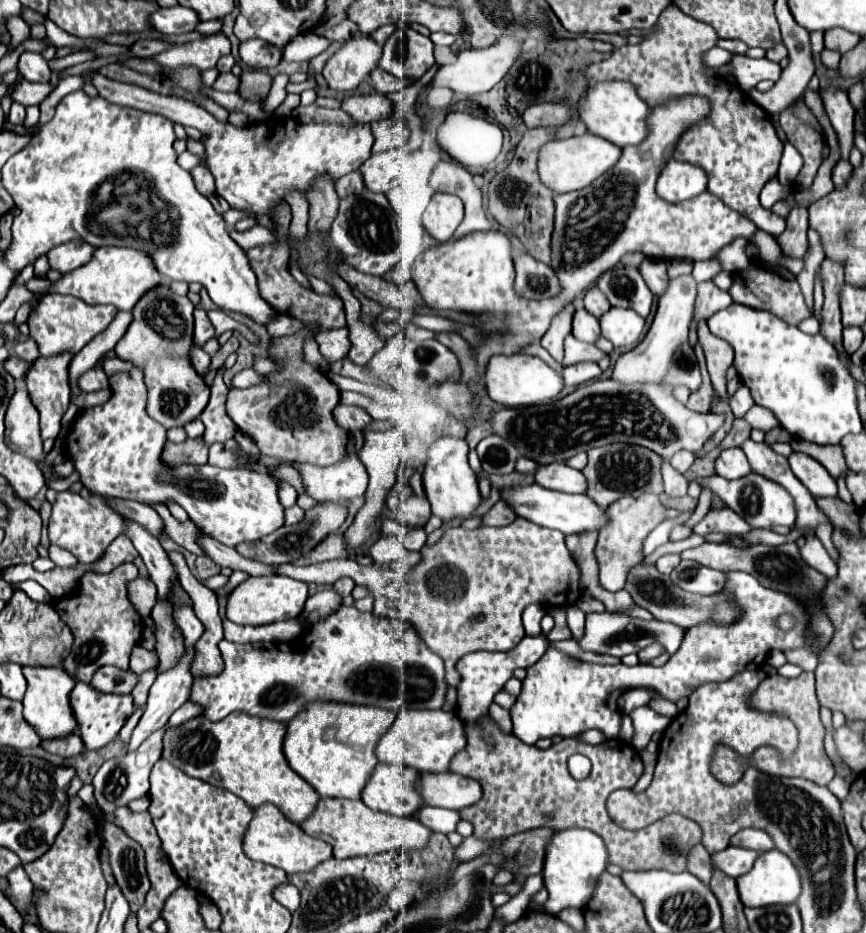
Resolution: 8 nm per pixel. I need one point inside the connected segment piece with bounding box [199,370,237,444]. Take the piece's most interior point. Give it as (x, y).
(219, 426)

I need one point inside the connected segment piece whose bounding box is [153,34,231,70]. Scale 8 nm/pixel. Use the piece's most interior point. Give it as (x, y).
(204, 54)

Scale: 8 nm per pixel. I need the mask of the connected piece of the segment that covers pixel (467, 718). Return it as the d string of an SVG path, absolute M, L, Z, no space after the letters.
M541 634L541 636L525 636L517 648L507 650L507 652L471 652L471 654L465 654L457 662L457 672L461 676L461 682L457 686L457 706L459 706L457 716L465 724L477 724L485 716L489 716L489 706L493 702L493 696L505 686L505 682L509 678L513 678L513 672L517 668L533 666L539 660L539 656L545 654L547 646L549 646L549 642Z

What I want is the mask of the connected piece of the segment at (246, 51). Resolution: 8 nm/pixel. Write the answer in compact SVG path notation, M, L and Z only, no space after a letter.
M251 38L247 42L241 42L239 46L239 56L245 64L249 64L251 68L259 68L259 70L265 70L265 68L275 68L281 58L283 58L283 52L279 48L275 48L273 44L265 42L265 40L257 40L257 38Z

